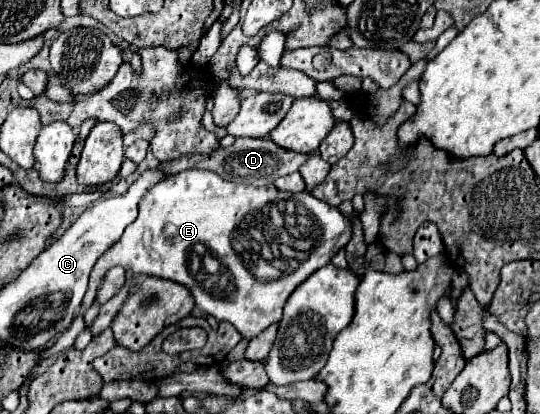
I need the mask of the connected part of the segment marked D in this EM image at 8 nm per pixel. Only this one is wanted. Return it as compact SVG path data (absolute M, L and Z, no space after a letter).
M237 138L231 146L227 146L227 148L219 146L217 152L209 152L207 156L181 156L175 160L159 162L159 166L163 168L163 172L167 172L167 176L189 170L189 168L205 168L205 170L217 172L227 182L263 186L263 184L271 184L273 180L299 170L299 166L305 160L307 160L307 154L285 150L285 148L273 144L269 138Z

